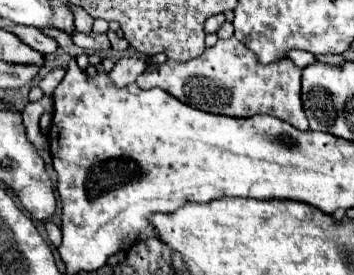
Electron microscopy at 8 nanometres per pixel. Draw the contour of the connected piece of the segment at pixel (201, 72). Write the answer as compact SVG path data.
M237 38L217 40L213 48L205 48L201 56L189 62L167 60L163 64L151 64L137 78L137 86L159 86L165 92L173 94L177 100L213 114L235 118L271 114L299 130L309 128L307 116L301 106L301 68L297 68L289 58L283 58L283 62L273 62L271 66L261 66Z

